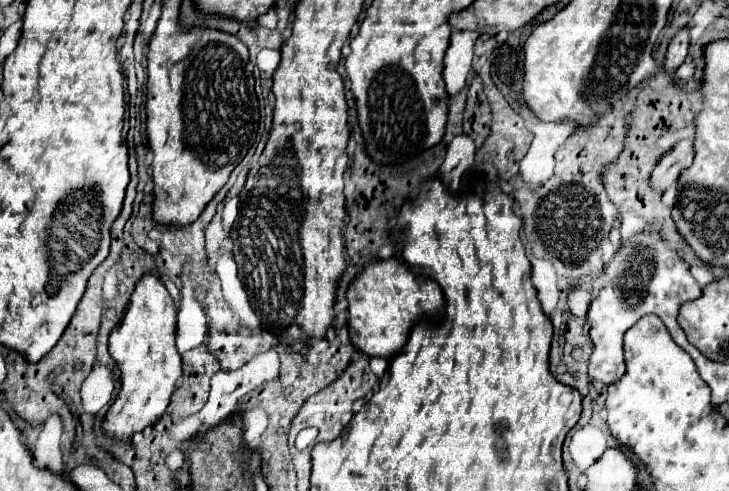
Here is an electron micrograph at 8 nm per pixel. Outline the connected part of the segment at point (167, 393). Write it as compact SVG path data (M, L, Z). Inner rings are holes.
M145 275L129 301L123 321L109 335L109 355L121 371L121 389L103 419L103 431L115 441L129 441L135 433L159 421L165 413L177 379L181 355L175 347L177 305L159 277Z

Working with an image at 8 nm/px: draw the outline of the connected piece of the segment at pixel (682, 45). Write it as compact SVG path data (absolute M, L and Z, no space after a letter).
M683 27L671 41L667 49L667 59L665 59L665 71L667 77L671 77L671 71L675 71L685 59L687 59L687 49L689 49L689 31Z

